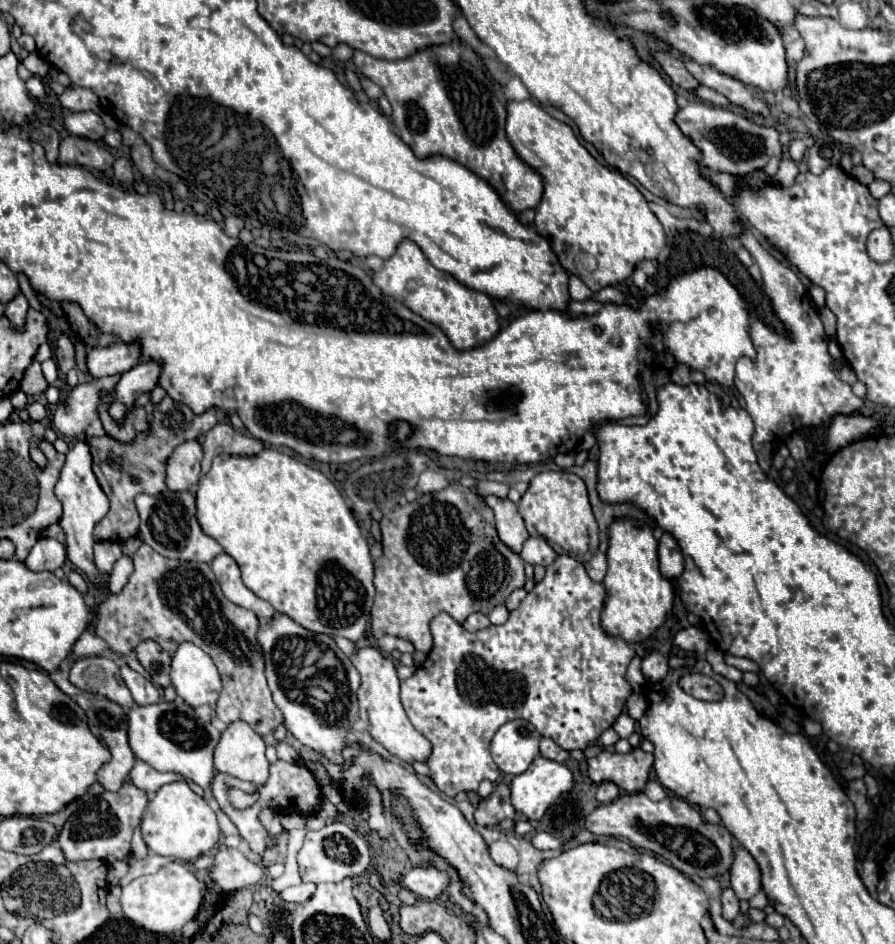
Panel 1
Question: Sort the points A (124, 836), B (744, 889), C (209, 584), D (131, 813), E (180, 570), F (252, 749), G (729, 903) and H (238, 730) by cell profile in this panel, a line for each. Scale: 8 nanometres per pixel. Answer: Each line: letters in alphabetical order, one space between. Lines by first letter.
A D
B
C E
F H
G

